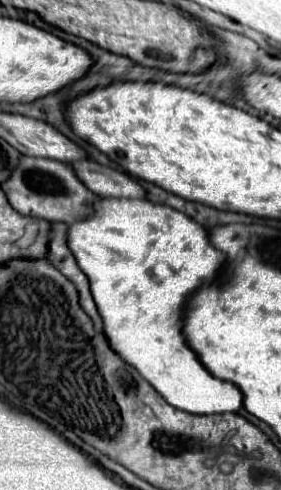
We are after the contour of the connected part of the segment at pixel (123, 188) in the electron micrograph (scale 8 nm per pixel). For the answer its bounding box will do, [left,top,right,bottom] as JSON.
[72,161,146,197]

